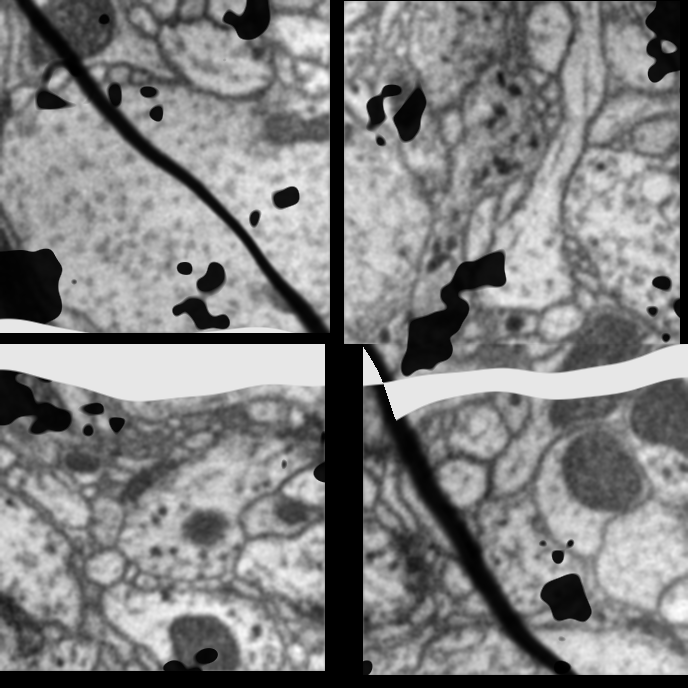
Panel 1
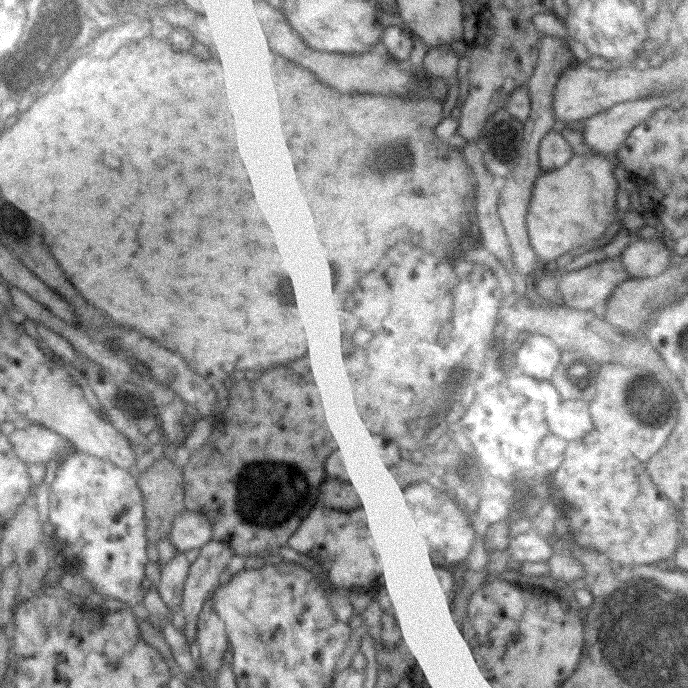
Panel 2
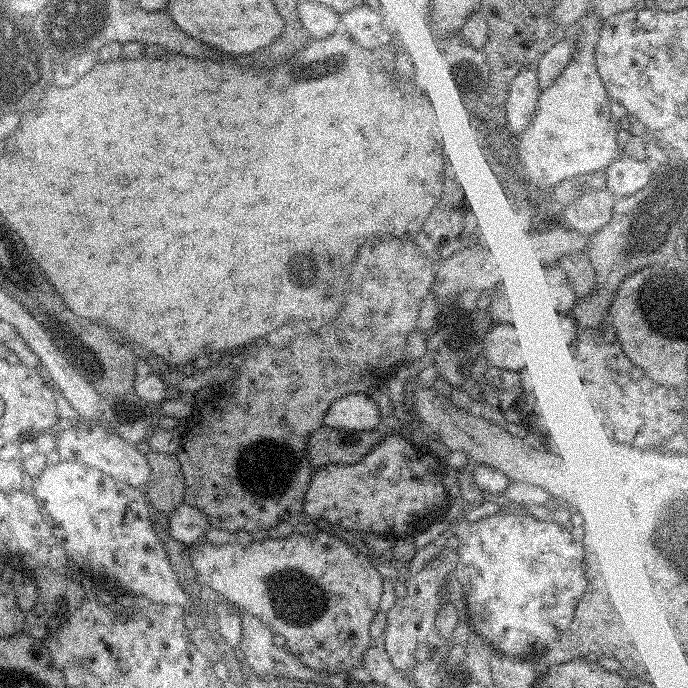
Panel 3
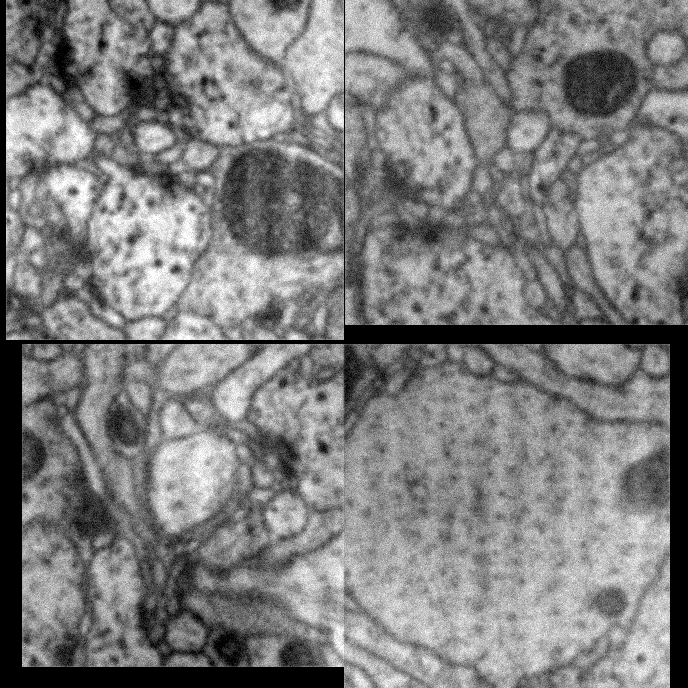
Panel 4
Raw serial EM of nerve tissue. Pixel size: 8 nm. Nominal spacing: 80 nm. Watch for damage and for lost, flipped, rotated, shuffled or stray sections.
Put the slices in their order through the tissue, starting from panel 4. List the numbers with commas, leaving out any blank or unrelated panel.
4, 2, 3, 1

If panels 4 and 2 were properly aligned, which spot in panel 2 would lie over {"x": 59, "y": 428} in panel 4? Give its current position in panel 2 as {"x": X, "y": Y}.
{"x": 437, "y": 138}

